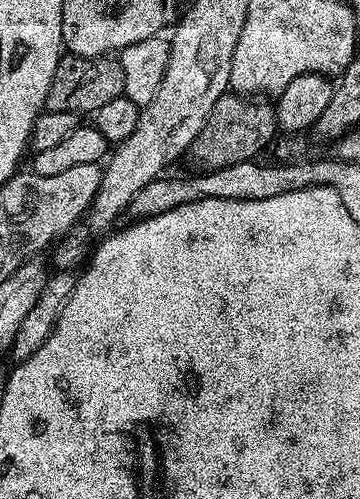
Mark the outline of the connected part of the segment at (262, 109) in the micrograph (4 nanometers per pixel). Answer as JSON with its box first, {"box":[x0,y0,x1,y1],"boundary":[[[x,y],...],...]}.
{"box":[191,91,279,171],"boundary":[[[232,91],[211,107],[211,115],[207,115],[207,123],[203,123],[203,131],[193,140],[191,157],[201,164],[205,171],[231,167],[235,163],[243,163],[260,158],[265,148],[274,144],[279,133],[277,110],[265,99],[250,99]]]}

